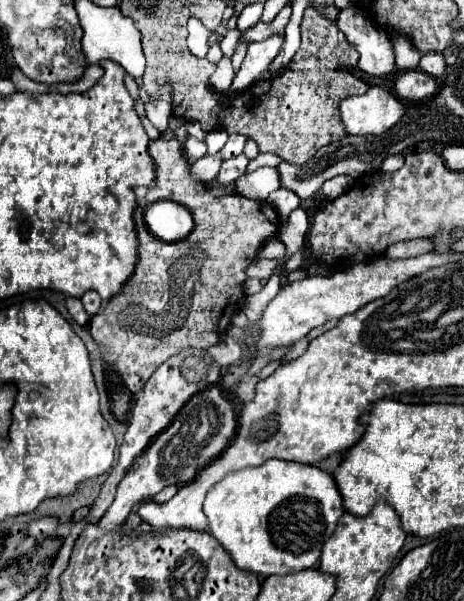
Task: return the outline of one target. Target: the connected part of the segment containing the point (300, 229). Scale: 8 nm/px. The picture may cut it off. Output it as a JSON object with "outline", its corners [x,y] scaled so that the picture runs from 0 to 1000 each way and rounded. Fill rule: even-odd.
{"outline":[[[644,343],[640,349],[631,349],[631,353],[623,356],[623,369],[619,369],[619,373],[606,379],[606,386],[601,386],[601,396],[606,396],[606,399],[614,403],[614,409],[619,409],[619,423],[606,429],[610,436],[619,436],[627,423],[636,423],[636,419],[649,416],[662,379],[666,379],[662,353]]]}

